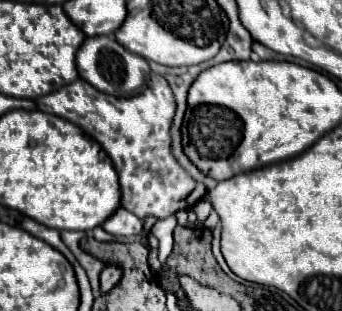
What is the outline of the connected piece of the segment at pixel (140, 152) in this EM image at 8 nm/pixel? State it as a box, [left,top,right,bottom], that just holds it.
[35,74,203,218]

